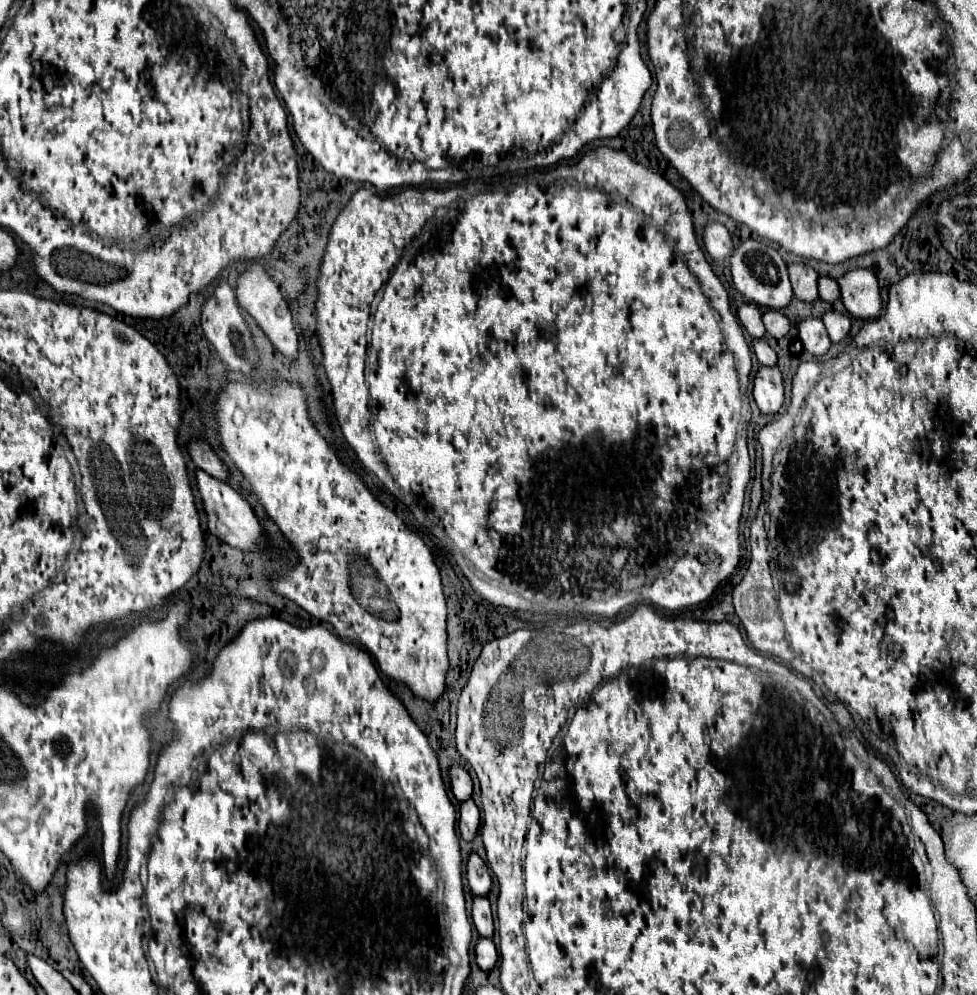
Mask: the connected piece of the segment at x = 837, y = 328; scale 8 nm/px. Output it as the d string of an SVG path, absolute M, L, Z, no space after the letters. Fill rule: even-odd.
M830 310L822 316L822 322L828 330L828 336L832 342L840 342L842 338L846 338L848 330L850 330L850 318L846 314L840 314L836 310Z

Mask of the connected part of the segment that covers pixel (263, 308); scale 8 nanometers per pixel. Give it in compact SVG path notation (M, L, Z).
M248 262L244 272L238 278L238 286L236 286L236 298L238 304L258 322L258 326L268 334L270 342L274 344L274 348L278 352L282 352L288 360L294 360L298 354L298 334L296 328L292 324L292 316L290 316L290 304L288 300L280 294L278 286L272 282L272 278L266 274L266 270L258 264L258 262Z

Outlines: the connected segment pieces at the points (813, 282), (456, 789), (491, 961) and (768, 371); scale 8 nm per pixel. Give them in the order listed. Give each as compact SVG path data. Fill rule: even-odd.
M788 264L788 276L792 282L794 296L804 302L818 298L818 274L806 264Z
M462 766L450 768L450 790L458 802L464 802L472 796L472 778Z
M480 938L474 946L474 954L476 954L476 964L480 966L480 970L490 970L498 960L496 946L490 938Z
M762 366L754 376L752 396L762 414L778 414L784 404L784 382L778 366Z

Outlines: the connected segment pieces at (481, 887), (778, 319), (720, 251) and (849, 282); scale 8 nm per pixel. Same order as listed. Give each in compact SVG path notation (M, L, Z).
M472 852L466 860L466 878L468 878L468 886L470 886L472 894L486 896L490 892L490 886L492 886L490 868L476 852Z
M766 310L762 314L762 322L764 322L766 332L774 338L782 338L790 330L790 320L784 314L780 314L778 310Z
M708 222L704 226L704 246L714 260L724 260L732 252L732 238L724 224Z
M850 270L838 278L840 300L856 318L876 318L880 314L880 290L870 270Z

